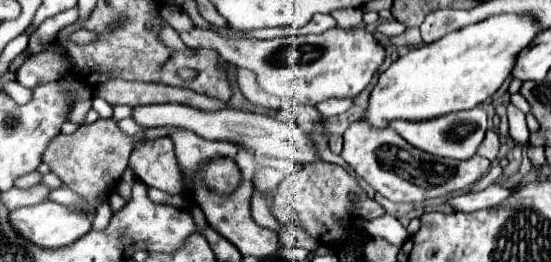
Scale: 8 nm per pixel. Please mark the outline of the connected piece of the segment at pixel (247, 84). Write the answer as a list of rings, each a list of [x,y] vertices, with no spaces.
[[[237,69],[237,81],[239,81],[239,87],[241,87],[241,93],[255,105],[261,105],[261,107],[267,107],[267,109],[279,109],[279,97],[273,97],[269,93],[265,93],[259,83],[257,83],[257,77],[255,73],[247,71],[247,69]]]

